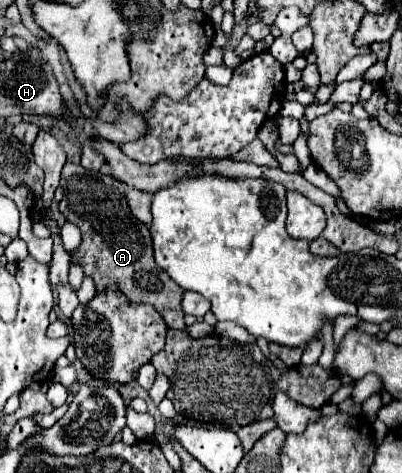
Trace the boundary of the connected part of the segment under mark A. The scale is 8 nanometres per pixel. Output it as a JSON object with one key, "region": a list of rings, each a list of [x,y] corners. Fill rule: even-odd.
{"region":[[[66,163],[60,187],[64,189],[60,213],[82,231],[82,243],[72,253],[72,261],[82,267],[86,277],[94,279],[96,289],[106,291],[114,285],[132,303],[150,303],[156,307],[170,329],[186,329],[184,311],[180,307],[184,291],[154,263],[150,229],[130,213],[124,185],[100,171],[90,175],[82,165]]]}

